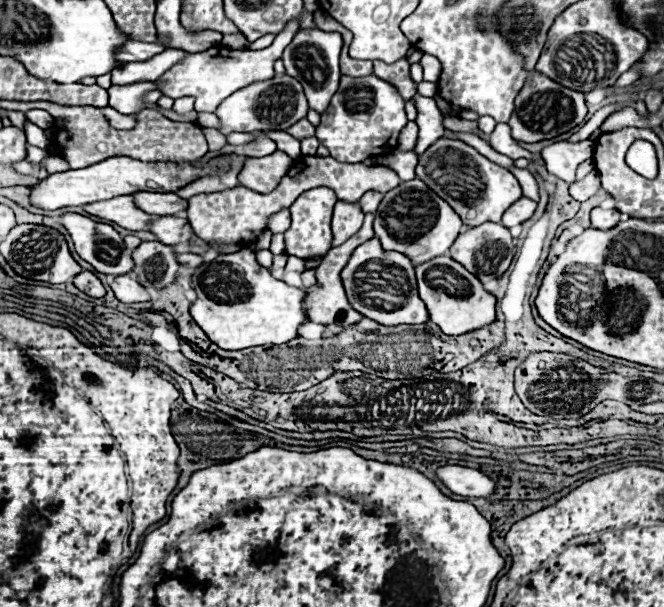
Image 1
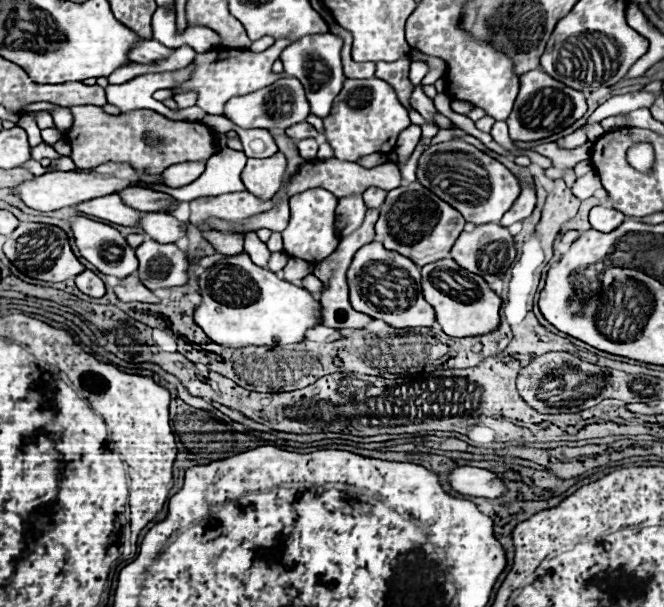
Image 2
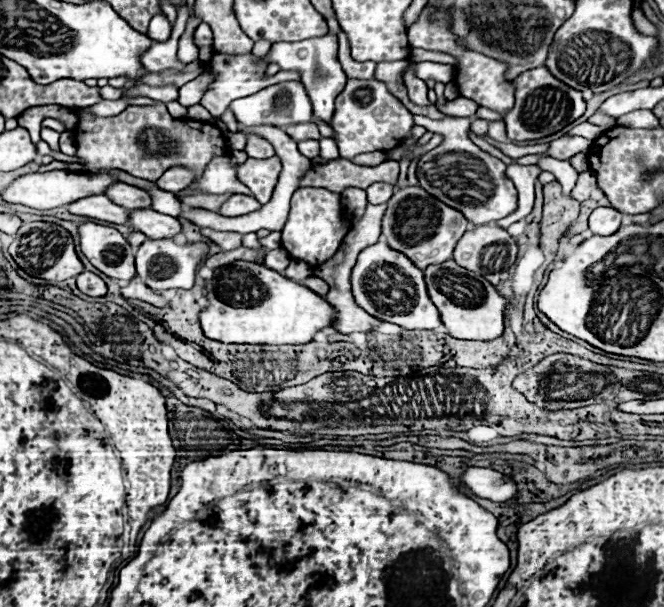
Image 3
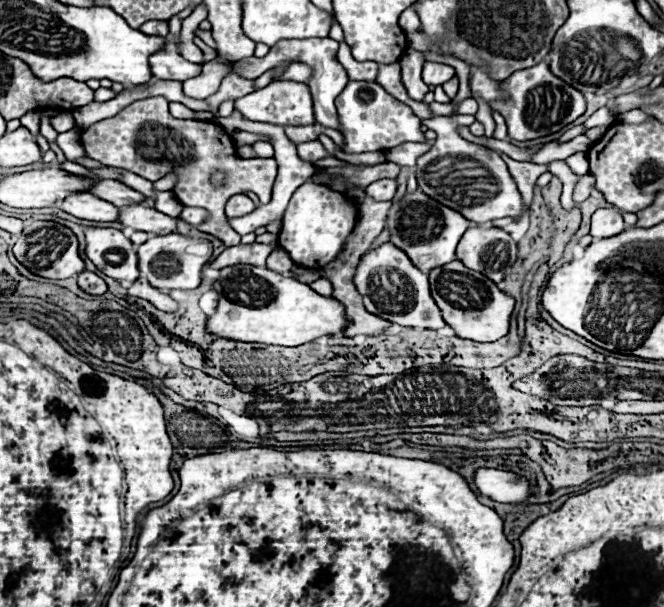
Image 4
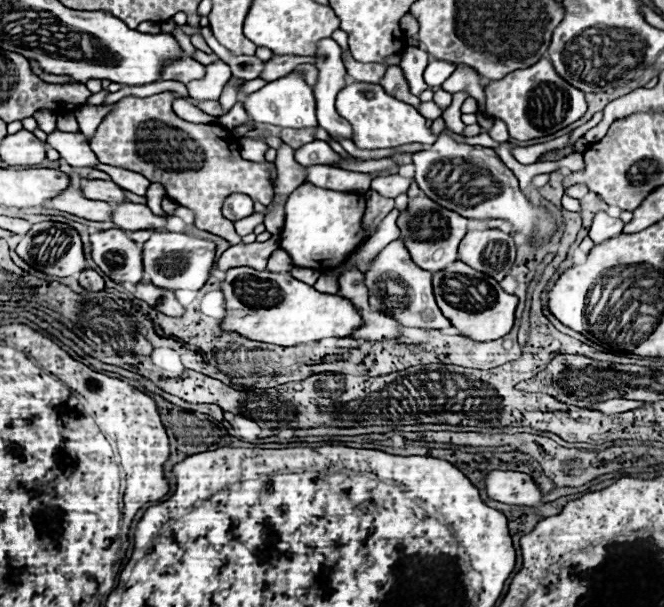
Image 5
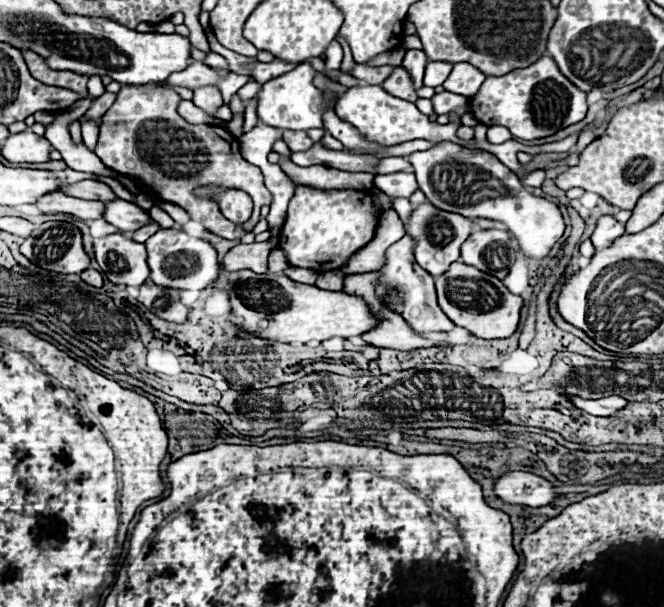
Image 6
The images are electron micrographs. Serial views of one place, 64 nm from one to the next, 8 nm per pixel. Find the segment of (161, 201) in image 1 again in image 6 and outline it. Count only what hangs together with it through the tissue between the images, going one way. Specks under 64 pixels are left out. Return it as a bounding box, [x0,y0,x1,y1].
[58,180,116,202]

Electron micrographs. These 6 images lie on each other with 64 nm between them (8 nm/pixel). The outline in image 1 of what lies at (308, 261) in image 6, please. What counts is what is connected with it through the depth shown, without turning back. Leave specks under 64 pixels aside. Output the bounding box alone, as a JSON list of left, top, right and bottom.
[284,186,338,260]

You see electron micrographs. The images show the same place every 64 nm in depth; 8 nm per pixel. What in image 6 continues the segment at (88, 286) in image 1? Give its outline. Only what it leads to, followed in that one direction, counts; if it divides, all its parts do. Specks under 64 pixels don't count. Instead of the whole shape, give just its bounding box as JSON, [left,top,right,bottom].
[80,268,102,288]

